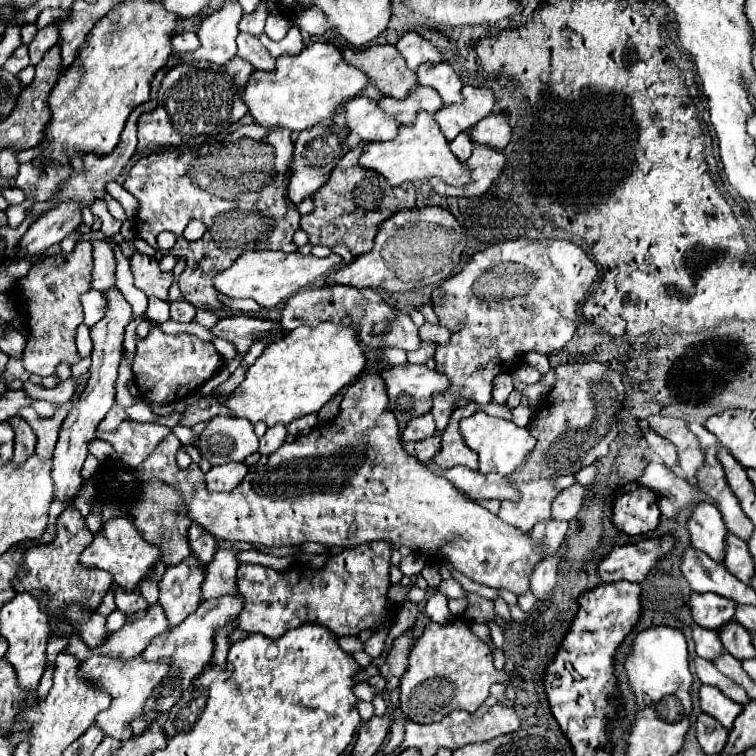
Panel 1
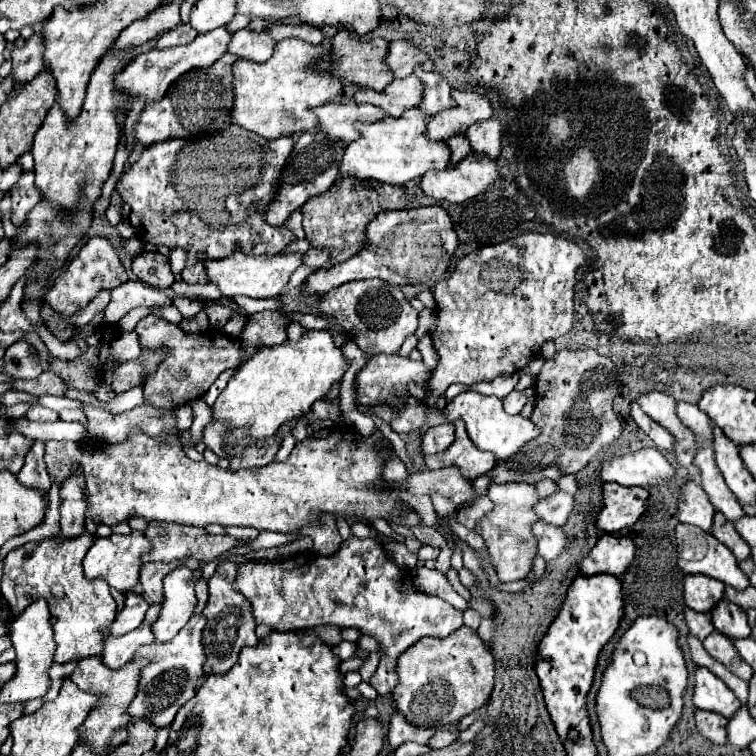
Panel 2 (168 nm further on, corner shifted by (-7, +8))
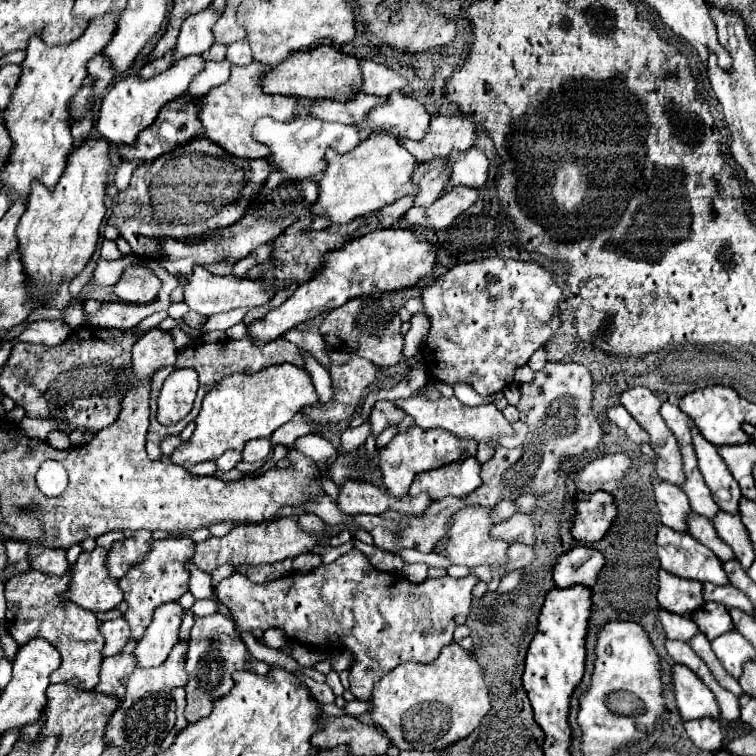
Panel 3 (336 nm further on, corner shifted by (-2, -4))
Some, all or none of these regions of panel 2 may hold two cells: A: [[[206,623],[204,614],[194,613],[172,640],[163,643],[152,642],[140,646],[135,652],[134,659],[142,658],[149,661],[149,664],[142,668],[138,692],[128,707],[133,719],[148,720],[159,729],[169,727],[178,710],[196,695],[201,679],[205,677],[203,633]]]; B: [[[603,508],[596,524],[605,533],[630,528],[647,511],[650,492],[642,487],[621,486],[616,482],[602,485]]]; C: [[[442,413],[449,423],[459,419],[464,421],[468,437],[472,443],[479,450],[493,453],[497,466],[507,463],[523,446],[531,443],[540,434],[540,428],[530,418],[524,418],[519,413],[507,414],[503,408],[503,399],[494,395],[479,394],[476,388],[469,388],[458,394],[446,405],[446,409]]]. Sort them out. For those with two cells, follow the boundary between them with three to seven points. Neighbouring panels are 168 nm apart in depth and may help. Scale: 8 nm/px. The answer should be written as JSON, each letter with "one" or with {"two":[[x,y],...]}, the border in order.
{"A":"one","B":"one","C":"one"}

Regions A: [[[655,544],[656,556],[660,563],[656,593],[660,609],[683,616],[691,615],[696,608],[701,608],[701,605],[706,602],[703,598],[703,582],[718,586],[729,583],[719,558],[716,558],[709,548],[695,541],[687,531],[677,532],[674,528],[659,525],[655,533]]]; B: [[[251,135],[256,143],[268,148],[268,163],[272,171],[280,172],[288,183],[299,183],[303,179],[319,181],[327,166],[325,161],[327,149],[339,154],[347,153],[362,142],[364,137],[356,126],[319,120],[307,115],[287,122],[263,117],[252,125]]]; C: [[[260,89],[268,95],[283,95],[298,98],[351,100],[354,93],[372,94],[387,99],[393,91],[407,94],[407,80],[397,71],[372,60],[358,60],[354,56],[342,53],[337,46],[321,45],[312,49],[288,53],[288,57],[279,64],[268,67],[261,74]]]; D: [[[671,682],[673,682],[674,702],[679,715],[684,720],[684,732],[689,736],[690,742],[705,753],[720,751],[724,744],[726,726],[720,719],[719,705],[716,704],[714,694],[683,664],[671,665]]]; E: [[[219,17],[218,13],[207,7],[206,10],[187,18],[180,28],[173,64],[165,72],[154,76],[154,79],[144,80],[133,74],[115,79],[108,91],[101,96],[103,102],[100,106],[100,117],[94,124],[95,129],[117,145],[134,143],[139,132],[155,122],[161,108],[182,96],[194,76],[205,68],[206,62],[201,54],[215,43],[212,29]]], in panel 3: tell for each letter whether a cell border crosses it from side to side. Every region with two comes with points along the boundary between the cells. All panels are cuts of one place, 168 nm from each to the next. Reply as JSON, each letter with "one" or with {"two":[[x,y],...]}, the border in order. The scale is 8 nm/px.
{"A":{"two":[[659,567],[663,567],[670,573],[681,577],[696,579],[701,583]]},"B":"one","C":{"two":[[359,60],[360,82],[357,85],[358,90]]},"D":{"two":[[719,719],[715,716],[703,716],[684,721]]},"E":{"two":[[200,55],[191,54],[178,59],[173,64]]}}

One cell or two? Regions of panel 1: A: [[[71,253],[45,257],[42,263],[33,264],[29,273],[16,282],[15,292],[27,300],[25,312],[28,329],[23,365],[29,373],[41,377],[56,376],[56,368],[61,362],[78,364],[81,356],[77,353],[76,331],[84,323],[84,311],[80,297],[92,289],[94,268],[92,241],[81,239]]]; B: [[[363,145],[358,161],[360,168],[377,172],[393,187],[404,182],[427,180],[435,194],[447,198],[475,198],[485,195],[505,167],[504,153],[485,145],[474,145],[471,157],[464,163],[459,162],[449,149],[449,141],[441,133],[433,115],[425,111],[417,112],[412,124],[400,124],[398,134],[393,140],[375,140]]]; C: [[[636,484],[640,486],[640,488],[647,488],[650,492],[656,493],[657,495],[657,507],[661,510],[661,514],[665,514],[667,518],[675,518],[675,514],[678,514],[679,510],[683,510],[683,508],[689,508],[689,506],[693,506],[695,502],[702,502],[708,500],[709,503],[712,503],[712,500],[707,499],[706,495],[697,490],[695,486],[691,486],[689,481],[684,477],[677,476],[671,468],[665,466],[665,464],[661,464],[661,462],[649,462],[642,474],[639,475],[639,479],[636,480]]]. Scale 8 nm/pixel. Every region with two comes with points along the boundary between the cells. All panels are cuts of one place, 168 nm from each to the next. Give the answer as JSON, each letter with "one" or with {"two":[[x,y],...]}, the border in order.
{"A":"one","B":{"two":[[464,163],[469,179],[463,185],[451,185],[436,176],[426,179]]},"C":"one"}

